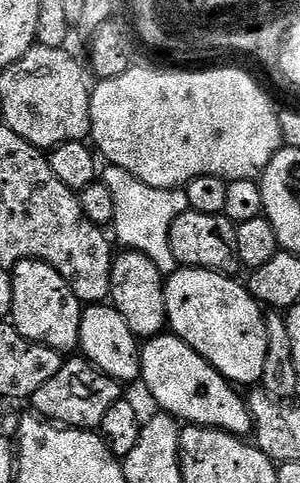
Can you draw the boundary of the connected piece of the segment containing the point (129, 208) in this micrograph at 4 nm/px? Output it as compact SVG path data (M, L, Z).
M104 166L101 171L101 182L109 185L109 193L113 193L113 202L117 217L113 224L113 235L118 246L128 251L145 253L157 269L161 269L164 277L177 270L173 257L173 245L169 245L169 229L173 229L173 221L181 217L181 213L189 210L186 190L178 187L154 187L145 185L133 173L120 167Z

